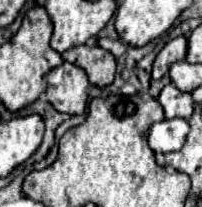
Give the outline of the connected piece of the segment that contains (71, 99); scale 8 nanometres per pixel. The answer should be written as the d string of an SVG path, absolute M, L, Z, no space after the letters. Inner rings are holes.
M64 62L46 74L46 98L66 114L82 114L88 102L88 76L80 66Z

